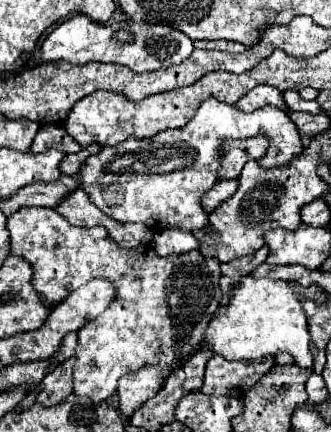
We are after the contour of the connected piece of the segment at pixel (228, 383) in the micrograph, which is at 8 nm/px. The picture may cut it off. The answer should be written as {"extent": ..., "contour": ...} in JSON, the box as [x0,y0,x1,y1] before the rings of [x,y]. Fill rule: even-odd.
{"extent":[204,354,274,394],"contour":[[[214,354],[206,364],[204,376],[204,394],[244,394],[250,386],[254,386],[262,376],[270,372],[274,366],[274,358],[266,358],[264,362],[230,362],[218,354]]]}

